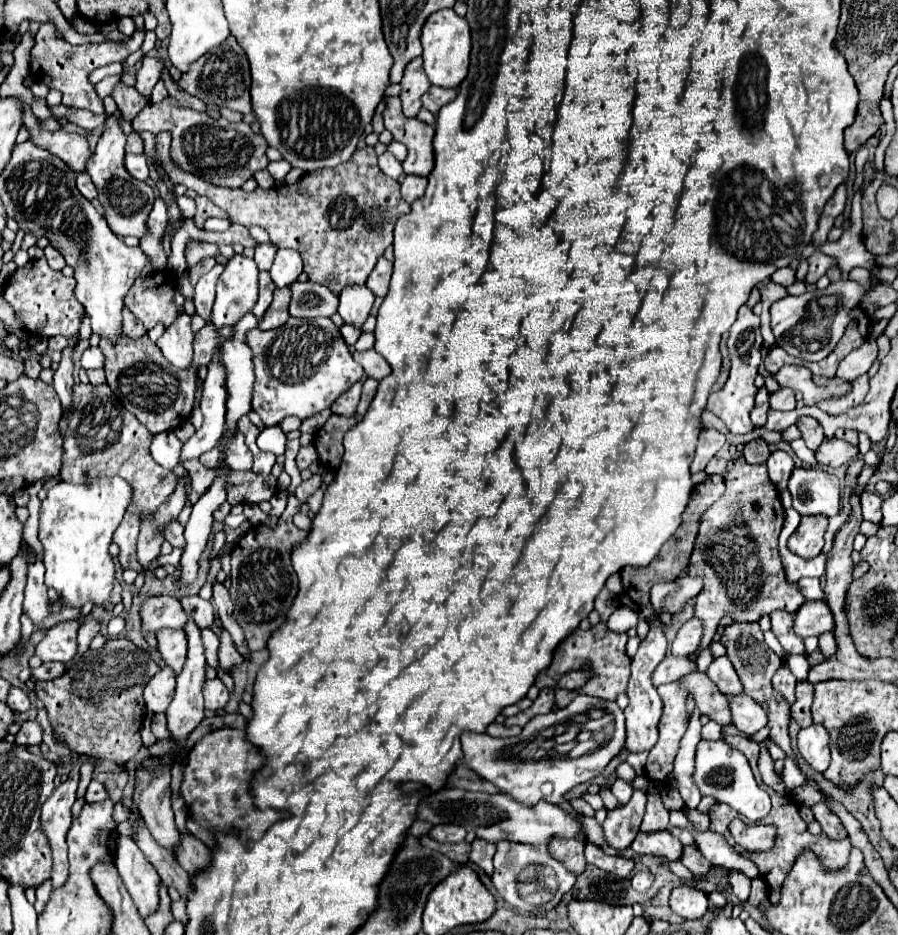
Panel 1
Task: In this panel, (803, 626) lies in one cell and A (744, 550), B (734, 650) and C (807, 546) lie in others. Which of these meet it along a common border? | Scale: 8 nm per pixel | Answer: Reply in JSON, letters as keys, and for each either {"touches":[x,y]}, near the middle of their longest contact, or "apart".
{"A":{"touches":[798,608]},"B":"apart","C":"apart"}

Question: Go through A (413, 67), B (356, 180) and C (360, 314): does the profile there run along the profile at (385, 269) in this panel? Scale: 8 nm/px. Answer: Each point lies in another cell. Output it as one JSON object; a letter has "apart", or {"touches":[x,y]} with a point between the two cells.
{"A":"apart","B":{"touches":[372,269]},"C":{"touches":[370,290]}}

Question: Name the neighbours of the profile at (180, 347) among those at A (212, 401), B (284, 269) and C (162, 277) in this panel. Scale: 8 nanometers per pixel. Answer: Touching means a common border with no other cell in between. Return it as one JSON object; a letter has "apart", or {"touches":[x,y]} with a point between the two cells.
{"A":"apart","B":"apart","C":{"touches":[173,319]}}

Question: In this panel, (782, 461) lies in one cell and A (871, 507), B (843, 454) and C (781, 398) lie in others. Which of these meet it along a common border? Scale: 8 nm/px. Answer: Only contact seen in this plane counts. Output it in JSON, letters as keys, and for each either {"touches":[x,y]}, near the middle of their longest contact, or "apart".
{"A":"apart","B":"apart","C":"apart"}

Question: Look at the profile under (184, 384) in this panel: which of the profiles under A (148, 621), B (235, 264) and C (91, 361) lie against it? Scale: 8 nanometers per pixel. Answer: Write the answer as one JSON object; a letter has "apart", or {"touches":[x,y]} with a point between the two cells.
{"A":"apart","B":{"touches":[213,324]},"C":{"touches":[104,356]}}

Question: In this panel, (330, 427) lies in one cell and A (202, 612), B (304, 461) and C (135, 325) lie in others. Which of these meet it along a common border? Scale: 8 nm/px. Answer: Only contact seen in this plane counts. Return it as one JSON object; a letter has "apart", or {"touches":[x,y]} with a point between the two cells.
{"A":"apart","B":{"touches":[316,451]},"C":"apart"}

